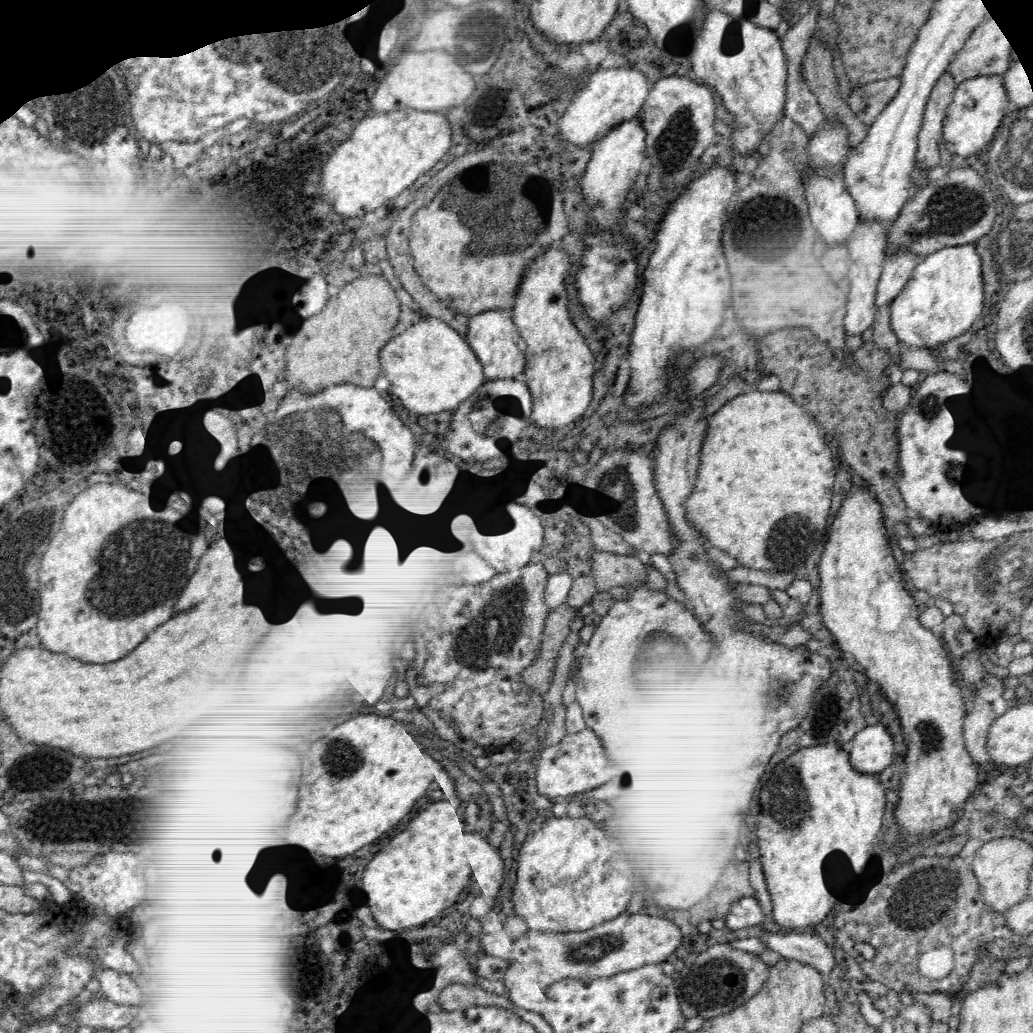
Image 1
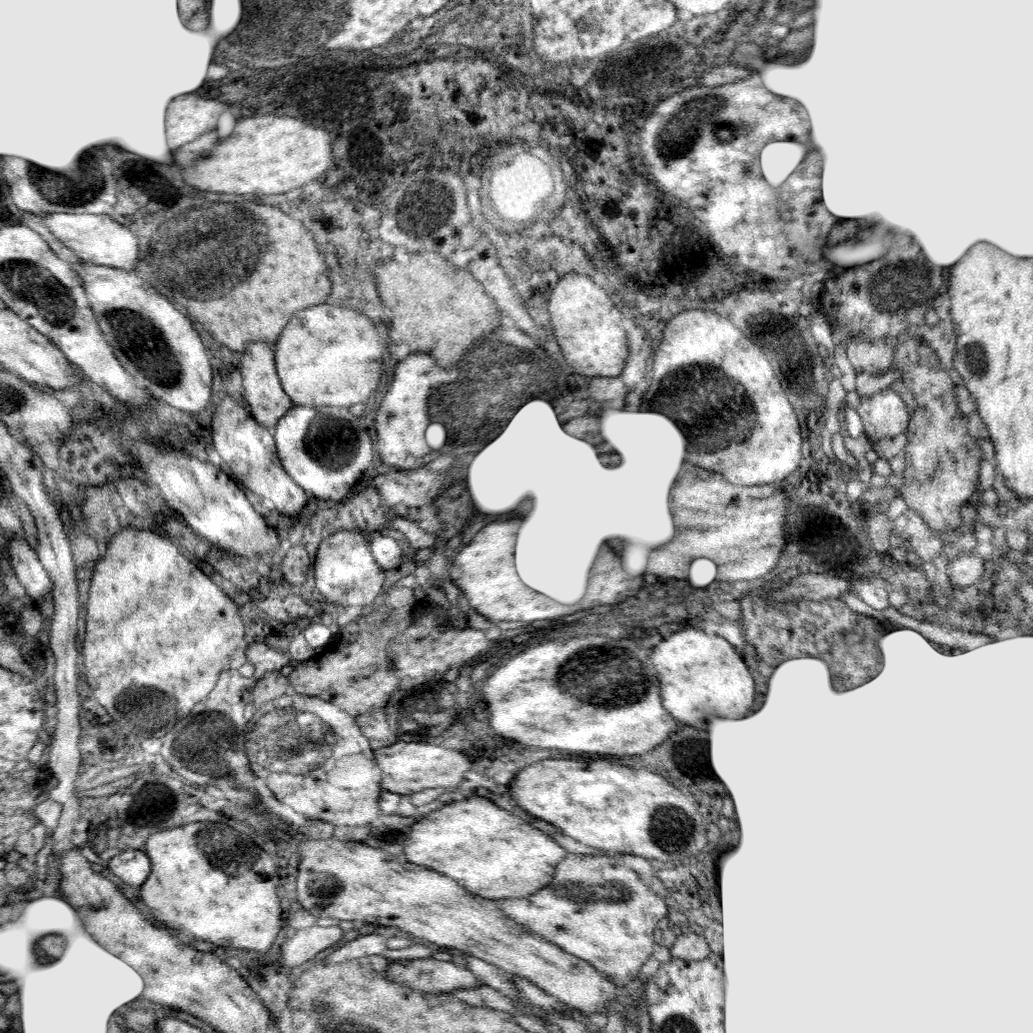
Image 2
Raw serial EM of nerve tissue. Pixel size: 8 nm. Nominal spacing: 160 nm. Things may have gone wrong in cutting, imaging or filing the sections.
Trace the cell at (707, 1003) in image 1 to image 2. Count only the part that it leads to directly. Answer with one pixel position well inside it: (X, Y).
(433, 976)

